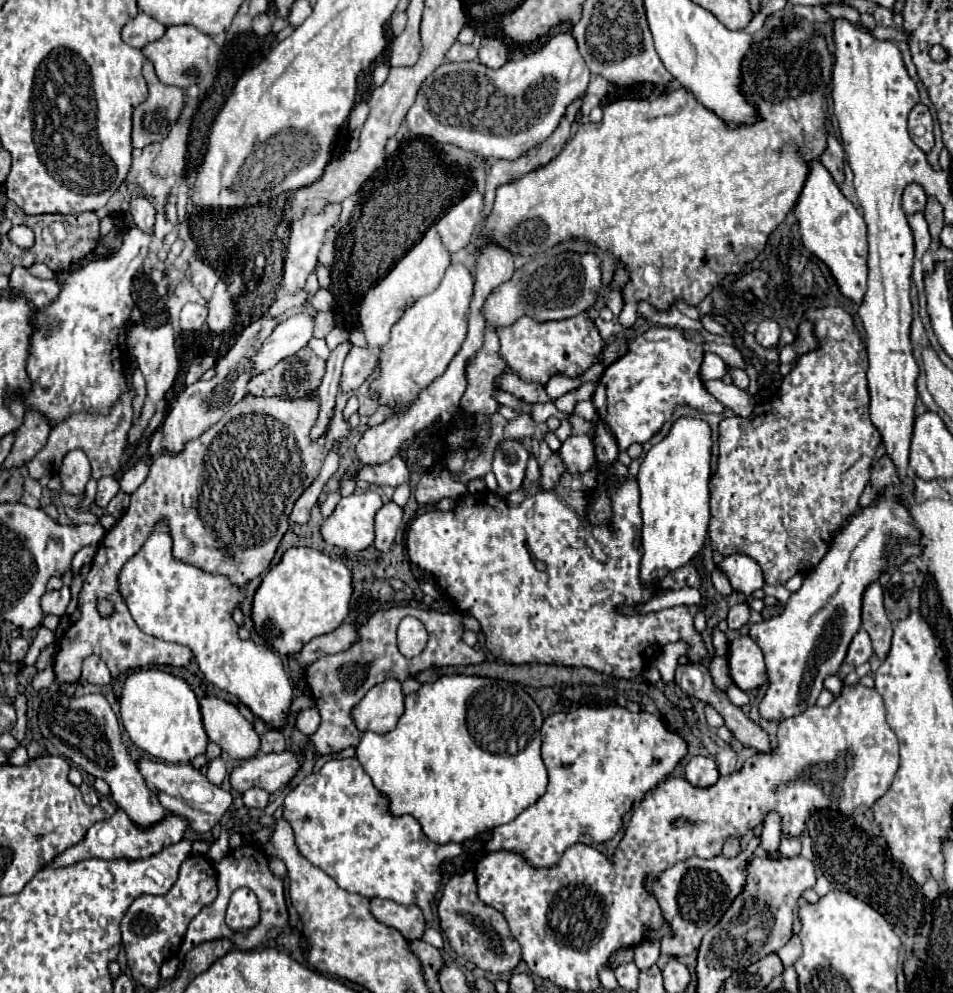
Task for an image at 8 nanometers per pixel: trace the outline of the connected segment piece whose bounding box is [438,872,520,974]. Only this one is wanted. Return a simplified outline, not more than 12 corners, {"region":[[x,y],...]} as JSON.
{"region":[[474,872],[450,878],[438,918],[450,946],[500,974],[520,962],[504,916]]}

